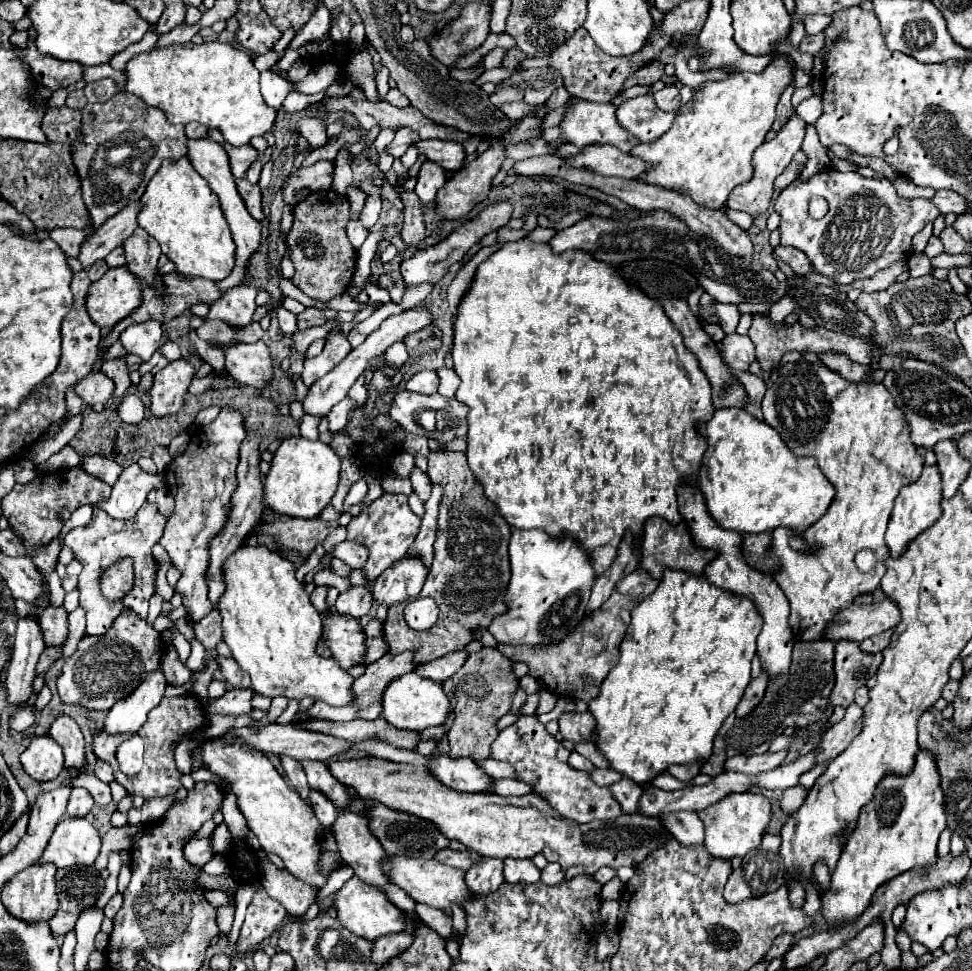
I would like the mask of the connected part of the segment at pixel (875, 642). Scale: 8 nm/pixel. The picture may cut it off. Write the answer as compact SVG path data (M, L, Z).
M890 628L890 630L886 630L884 634L876 634L876 636L872 636L872 638L866 638L866 640L860 642L860 648L862 648L864 652L870 652L870 654L882 652L882 650L890 644L892 634L894 634L894 630Z

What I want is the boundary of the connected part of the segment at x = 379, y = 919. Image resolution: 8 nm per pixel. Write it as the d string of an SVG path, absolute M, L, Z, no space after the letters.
M352 876L340 890L334 892L332 910L336 912L338 922L346 930L350 930L356 936L370 938L370 940L376 940L380 936L392 934L392 932L402 932L406 928L406 914L402 910L398 910L394 904L390 904L382 890L368 886L358 876Z

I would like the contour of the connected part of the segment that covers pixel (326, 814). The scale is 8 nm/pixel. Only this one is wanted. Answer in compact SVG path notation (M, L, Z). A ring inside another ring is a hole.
M310 790L310 802L314 806L314 814L318 816L320 824L330 826L330 824L336 822L338 806L334 806L334 802L330 802L326 796L318 794L318 790Z

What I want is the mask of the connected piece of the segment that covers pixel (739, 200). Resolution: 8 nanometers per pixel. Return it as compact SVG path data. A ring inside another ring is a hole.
M796 114L784 124L784 128L776 134L774 140L770 142L764 142L756 152L754 152L754 176L750 182L742 184L742 186L736 186L732 192L730 192L730 198L726 202L728 208L732 210L742 210L742 212L748 212L754 220L760 216L760 214L766 214L766 210L770 208L772 204L772 198L774 198L774 180L784 172L784 168L790 164L792 156L800 150L800 144L802 144L802 138L804 138L804 130L806 130L806 122L800 120Z

